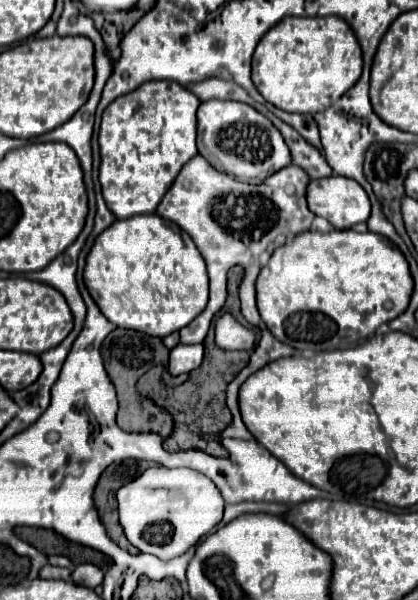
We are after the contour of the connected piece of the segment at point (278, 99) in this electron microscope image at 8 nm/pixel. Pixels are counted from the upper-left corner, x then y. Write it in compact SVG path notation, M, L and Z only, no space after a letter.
M289 16L275 24L257 44L251 60L251 80L259 94L279 110L317 114L335 104L359 80L361 48L345 20Z

